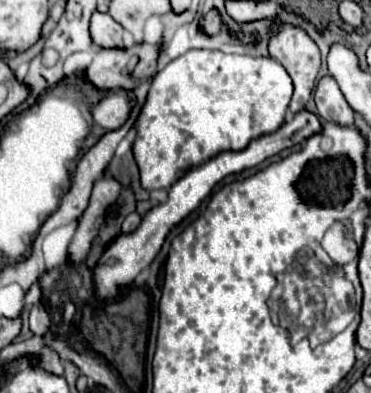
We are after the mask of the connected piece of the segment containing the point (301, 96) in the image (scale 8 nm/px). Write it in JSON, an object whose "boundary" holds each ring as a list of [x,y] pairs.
{"boundary":[[[283,30],[271,38],[269,54],[277,62],[281,62],[293,78],[295,92],[289,110],[293,114],[303,110],[307,100],[313,96],[313,88],[317,84],[317,72],[321,66],[319,48],[305,32]]]}

